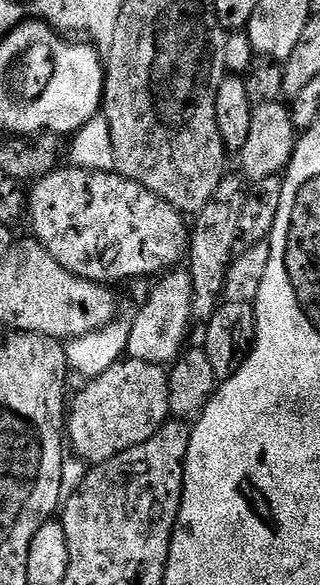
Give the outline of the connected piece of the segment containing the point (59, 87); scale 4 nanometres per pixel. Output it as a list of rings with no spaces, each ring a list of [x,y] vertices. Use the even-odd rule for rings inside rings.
[[[26,20],[18,26],[17,36],[22,37],[22,50],[29,52],[33,46],[39,45],[42,53],[56,52],[56,62],[58,62],[58,74],[54,80],[54,88],[49,92],[49,97],[53,97],[54,106],[48,106],[48,121],[43,124],[43,129],[52,134],[57,134],[59,130],[68,130],[70,133],[82,129],[88,125],[92,119],[99,117],[104,106],[104,95],[106,93],[106,67],[103,55],[98,55],[99,51],[93,45],[81,46],[78,42],[69,42],[69,37],[63,36],[58,30],[50,26],[43,20]]]

